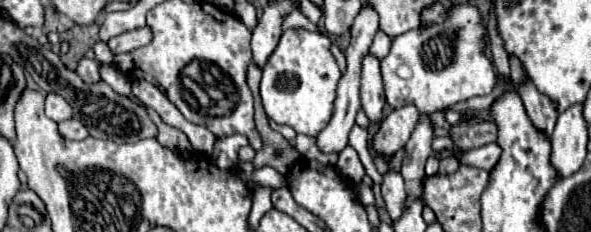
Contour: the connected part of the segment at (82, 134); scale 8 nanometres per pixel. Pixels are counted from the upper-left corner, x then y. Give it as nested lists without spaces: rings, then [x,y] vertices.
[[[63,120],[57,126],[59,126],[59,134],[63,138],[69,138],[69,140],[83,140],[89,136],[87,128],[77,120]]]

